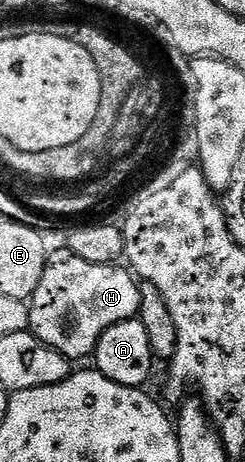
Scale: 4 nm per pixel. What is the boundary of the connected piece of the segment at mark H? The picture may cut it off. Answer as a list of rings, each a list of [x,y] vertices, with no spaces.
[[[59,246],[56,252],[54,249],[29,301],[30,332],[69,361],[88,359],[109,326],[138,317],[140,281],[126,267],[119,267],[85,262],[65,246]]]

